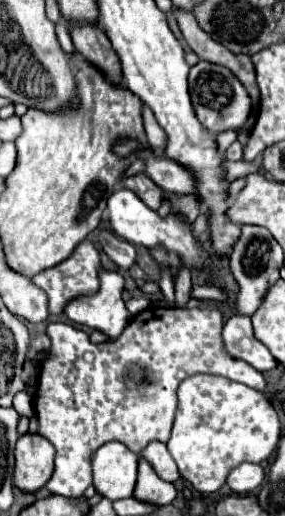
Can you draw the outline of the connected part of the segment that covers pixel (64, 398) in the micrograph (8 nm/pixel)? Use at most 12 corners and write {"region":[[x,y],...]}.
{"region":[[151,305],[117,339],[49,323],[35,391],[57,451],[45,485],[81,497],[91,453],[167,443],[177,387],[217,373],[219,309]]}

